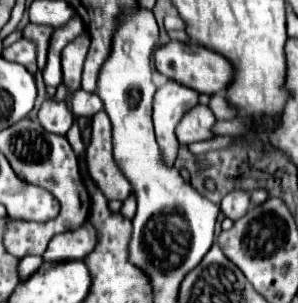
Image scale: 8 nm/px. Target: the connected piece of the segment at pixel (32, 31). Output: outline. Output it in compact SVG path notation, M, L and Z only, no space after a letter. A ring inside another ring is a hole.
M28 24L24 28L24 32L22 32L26 38L36 42L36 48L38 48L38 68L40 70L46 66L46 52L48 52L48 44L50 44L52 32L54 32L52 26L34 26L34 24Z

